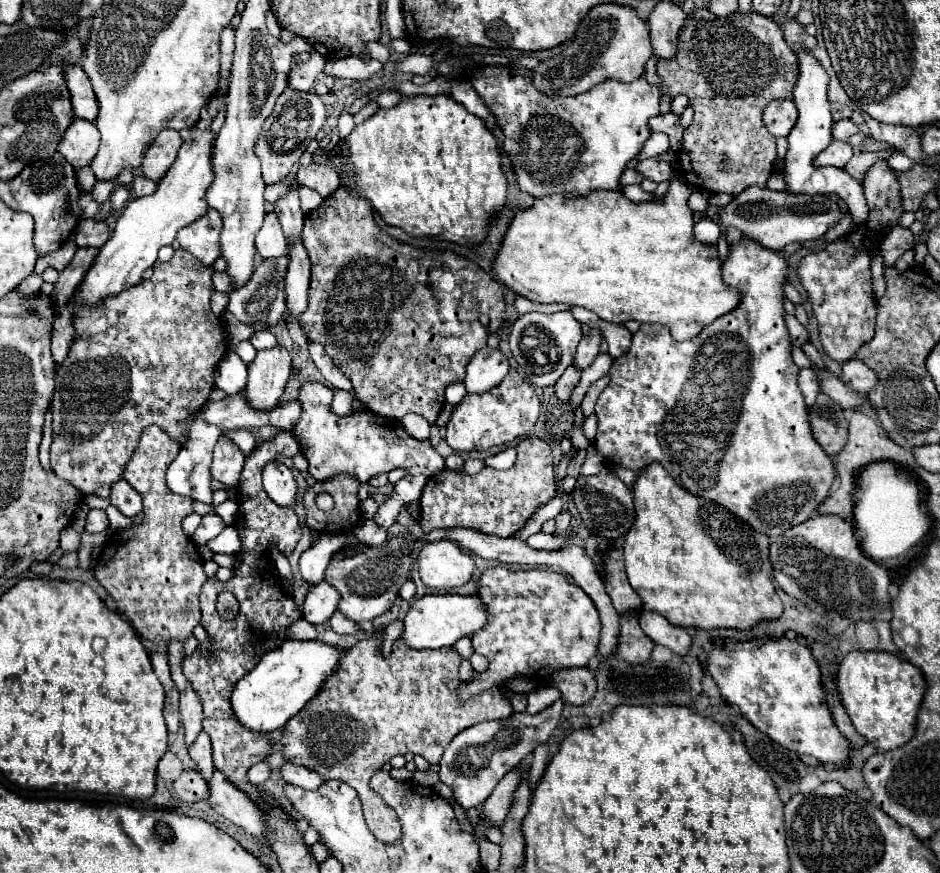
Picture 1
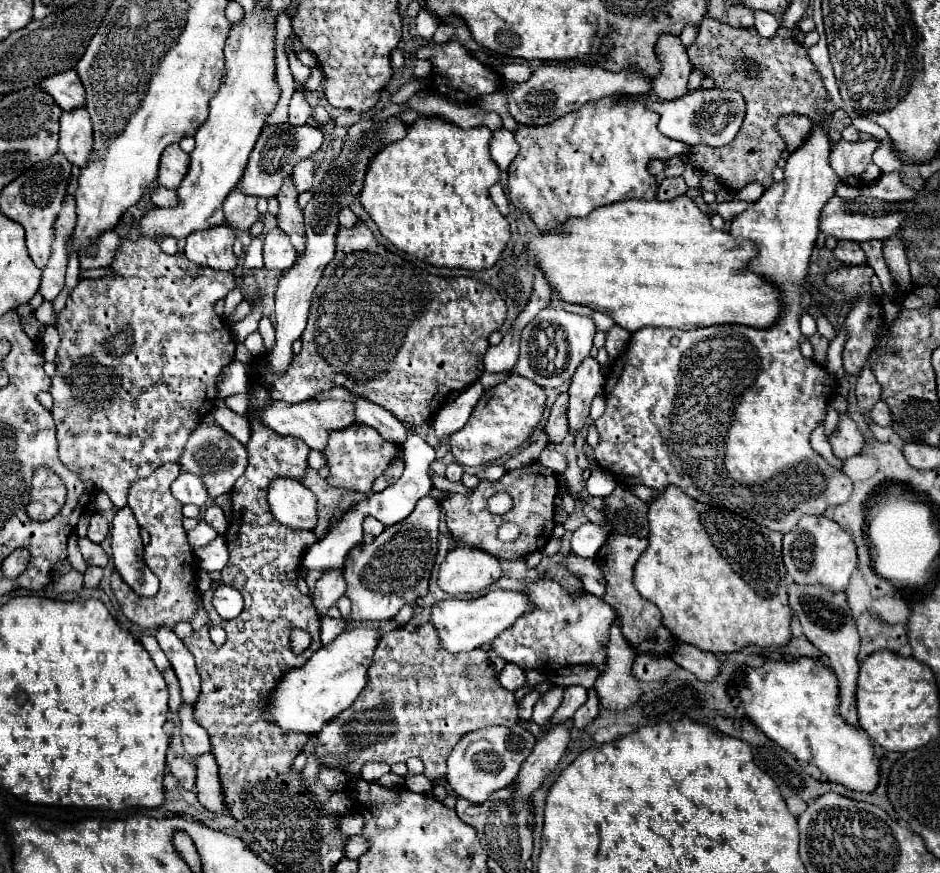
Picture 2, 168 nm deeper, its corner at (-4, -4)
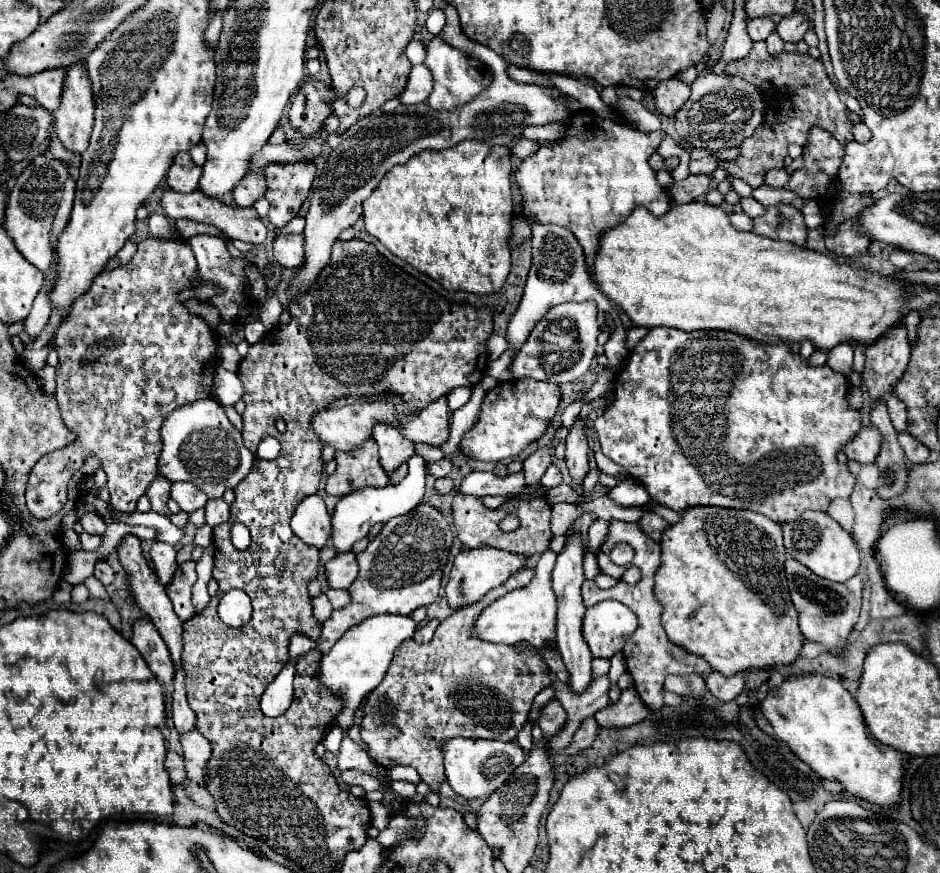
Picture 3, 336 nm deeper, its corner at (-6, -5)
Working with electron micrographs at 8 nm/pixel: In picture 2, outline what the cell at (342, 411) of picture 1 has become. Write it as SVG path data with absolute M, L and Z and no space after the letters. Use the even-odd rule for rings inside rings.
M253 386L247 394L249 394L249 408L243 414L245 418L249 418L249 416L259 418L273 432L277 432L281 436L301 438L313 450L323 450L325 448L329 432L347 428L355 422L351 402L341 402L341 400L307 400L307 402L301 402L301 404L277 402L269 396L269 392L265 388L259 388L259 386Z

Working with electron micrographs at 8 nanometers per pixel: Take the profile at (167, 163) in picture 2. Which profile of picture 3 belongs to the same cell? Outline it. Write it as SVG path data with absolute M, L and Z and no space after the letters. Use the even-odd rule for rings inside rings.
M179 153L167 173L167 185L179 193L193 193L199 189L201 167L191 161L189 153Z

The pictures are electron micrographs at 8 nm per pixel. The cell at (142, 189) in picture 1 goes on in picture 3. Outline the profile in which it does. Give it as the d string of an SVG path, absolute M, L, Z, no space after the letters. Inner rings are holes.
M173 189L163 191L161 207L163 207L165 215L171 217L171 219L175 219L175 221L177 221L177 219L193 219L193 221L199 221L199 223L211 223L211 225L215 225L217 229L221 229L227 237L237 237L237 239L241 239L241 241L245 241L245 243L251 243L251 245L261 245L261 243L265 243L267 229L265 229L261 217L259 217L253 207L229 207L229 205L221 203L221 201L215 199L215 197L207 197L207 195L201 193L201 191L177 193L177 191L173 191Z

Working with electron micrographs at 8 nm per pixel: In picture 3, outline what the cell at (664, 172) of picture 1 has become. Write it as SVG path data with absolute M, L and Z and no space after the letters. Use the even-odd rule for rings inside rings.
M691 147L691 163L689 163L691 173L711 175L717 169L717 165L719 165L719 159L715 157L715 153L711 153L707 149Z

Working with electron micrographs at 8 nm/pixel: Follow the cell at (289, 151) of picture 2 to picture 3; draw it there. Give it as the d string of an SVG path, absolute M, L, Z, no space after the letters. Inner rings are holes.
M255 171L245 175L233 189L233 201L237 207L251 207L265 193L263 171Z

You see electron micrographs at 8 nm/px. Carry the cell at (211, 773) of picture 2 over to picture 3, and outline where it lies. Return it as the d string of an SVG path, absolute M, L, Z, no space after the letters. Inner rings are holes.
M199 731L185 733L181 735L179 741L183 747L183 763L185 763L187 777L199 785L205 785L203 777L205 777L207 759L211 757L211 745L207 743L205 737L199 735Z

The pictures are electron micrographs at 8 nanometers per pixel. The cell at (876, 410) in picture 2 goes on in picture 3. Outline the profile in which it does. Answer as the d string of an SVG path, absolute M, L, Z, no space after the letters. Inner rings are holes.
M893 393L885 395L885 405L889 409L889 417L891 423L897 431L905 431L907 429L907 407L903 405L903 401L899 401Z

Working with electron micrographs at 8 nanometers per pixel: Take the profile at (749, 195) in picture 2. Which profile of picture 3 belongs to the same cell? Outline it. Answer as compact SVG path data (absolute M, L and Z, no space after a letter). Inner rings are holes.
M781 167L781 169L769 171L765 183L767 183L767 185L773 185L773 187L785 187L787 181L789 181L789 177L791 177L791 171L785 169L785 167Z

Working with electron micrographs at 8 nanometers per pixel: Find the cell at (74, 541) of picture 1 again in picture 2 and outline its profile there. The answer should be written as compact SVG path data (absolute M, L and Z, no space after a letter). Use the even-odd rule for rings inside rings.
M77 538L77 546L85 558L87 564L93 564L93 566L107 566L109 558L105 554L105 550L99 546L99 544L93 544L89 538Z

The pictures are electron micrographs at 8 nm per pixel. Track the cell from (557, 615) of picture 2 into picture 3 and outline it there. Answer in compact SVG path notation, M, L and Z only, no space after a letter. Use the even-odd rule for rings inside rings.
M603 601L589 607L583 619L583 637L593 657L611 659L619 653L627 637L637 629L637 615L619 601Z

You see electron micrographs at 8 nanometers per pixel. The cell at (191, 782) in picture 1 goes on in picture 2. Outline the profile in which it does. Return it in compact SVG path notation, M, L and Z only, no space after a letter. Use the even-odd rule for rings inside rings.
M173 758L171 764L169 764L169 770L179 780L181 788L185 788L185 790L193 790L195 788L195 784L193 784L195 768L193 768L191 762L187 762L185 758Z

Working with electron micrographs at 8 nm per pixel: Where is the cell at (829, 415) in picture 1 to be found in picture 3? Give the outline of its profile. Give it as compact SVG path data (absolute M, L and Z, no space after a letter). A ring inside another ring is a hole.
M863 427L861 433L843 447L845 455L851 461L857 461L861 465L875 463L875 457L879 455L881 449L881 433L875 427Z

